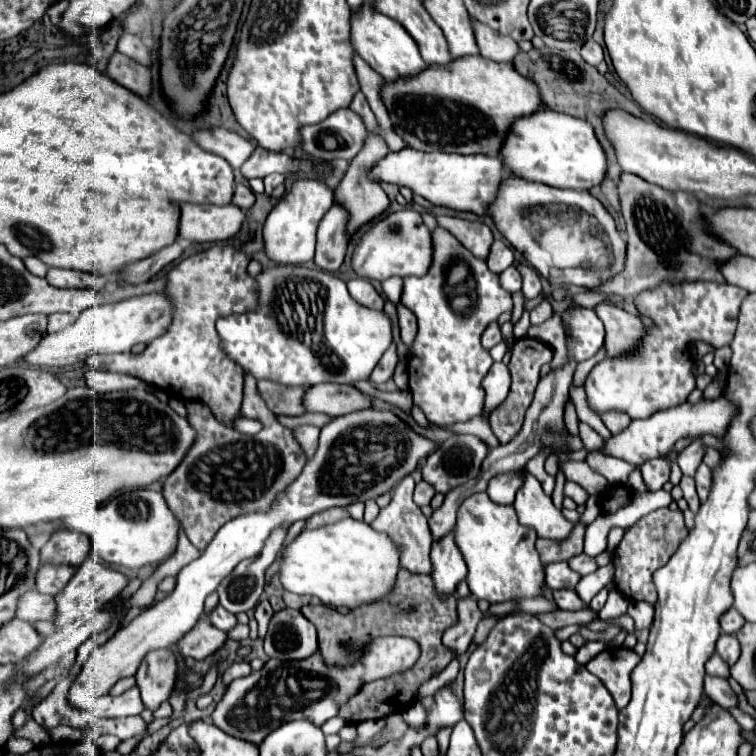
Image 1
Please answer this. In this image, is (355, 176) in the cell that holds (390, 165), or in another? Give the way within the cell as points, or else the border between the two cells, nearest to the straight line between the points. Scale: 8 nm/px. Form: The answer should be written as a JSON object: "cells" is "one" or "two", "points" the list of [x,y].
{"cells":"two","points":[[385,187],[378,183],[378,181],[371,180],[367,176],[367,172],[376,161],[384,158],[390,151]]}

